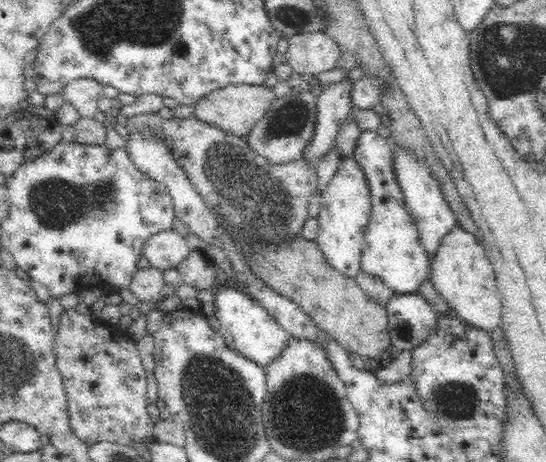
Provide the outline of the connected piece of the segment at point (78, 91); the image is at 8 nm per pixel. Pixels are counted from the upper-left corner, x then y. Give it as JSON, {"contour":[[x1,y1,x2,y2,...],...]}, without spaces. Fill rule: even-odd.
{"contour":[[78,79,63,87,61,96,78,112,80,118,94,118,99,111,101,84,94,79]]}

